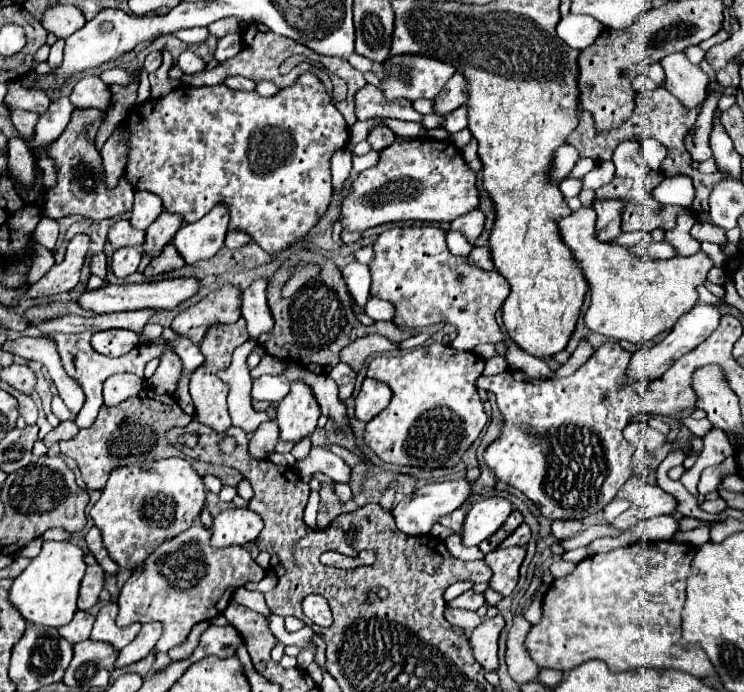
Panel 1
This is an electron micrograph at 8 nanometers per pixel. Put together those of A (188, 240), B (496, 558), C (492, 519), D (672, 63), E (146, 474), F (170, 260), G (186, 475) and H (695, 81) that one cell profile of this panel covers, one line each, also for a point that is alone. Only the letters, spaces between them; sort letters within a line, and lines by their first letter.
A
B
C
D H
E G
F

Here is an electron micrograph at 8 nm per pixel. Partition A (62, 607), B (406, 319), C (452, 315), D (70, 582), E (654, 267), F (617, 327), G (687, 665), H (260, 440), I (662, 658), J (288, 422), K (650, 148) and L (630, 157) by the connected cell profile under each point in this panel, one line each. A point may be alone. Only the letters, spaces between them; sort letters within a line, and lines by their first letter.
A D
B C
E F
G I
H
J
K
L

